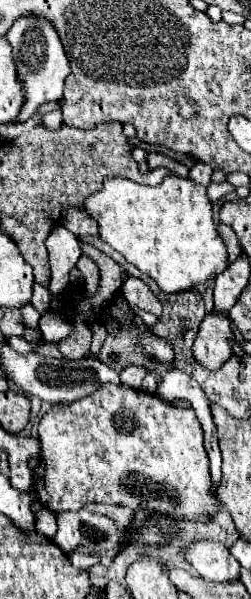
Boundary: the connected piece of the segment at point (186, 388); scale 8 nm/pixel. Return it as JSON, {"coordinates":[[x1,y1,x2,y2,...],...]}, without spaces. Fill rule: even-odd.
{"coordinates":[[168,369,168,373,164,375,162,383,156,389,156,395,162,397,162,401,188,401,198,417,198,421,202,423,204,429,204,445,206,445,206,453,210,457,210,475,212,475,212,487,210,491,214,493,216,487,222,481,222,457,220,457,220,449,218,449,218,439,216,439,216,427,210,415,210,405,206,401,206,395,202,393,200,385,190,379,186,373,182,373,180,369]]}

